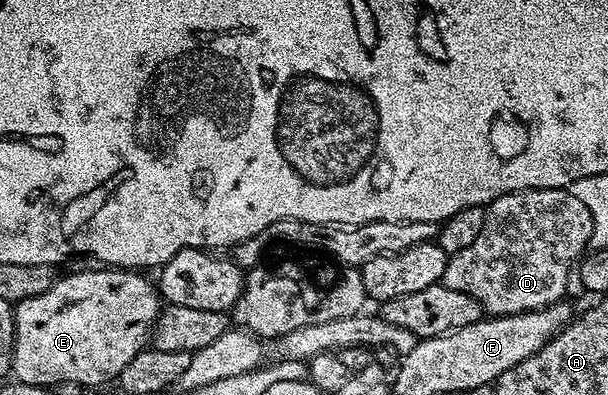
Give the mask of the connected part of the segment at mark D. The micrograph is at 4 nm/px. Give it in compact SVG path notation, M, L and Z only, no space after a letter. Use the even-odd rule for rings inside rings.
M567 188L523 189L517 193L504 193L498 199L494 199L492 204L485 208L485 225L478 232L478 237L474 239L474 243L449 256L442 283L454 291L464 291L466 295L470 295L480 304L481 310L483 310L485 314L494 317L505 317L506 315L514 315L515 313L525 313L526 311L534 311L535 309L546 307L547 305L553 305L553 303L561 300L561 298L565 296L564 292L569 292L568 276L574 272L574 266L588 249L588 240L590 239L591 230L592 220L590 219L590 211L586 211L586 206L583 205L582 199L574 199L574 195L570 195Z

